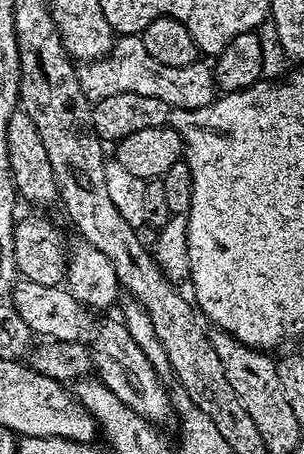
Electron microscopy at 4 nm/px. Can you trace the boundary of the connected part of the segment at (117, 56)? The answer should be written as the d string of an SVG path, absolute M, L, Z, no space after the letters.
M125 34L112 43L112 50L97 62L86 62L79 67L78 81L89 102L95 104L106 96L118 96L118 92L134 92L138 96L154 96L168 107L178 110L197 110L214 101L214 74L211 69L170 68L158 64L142 44L139 36Z

